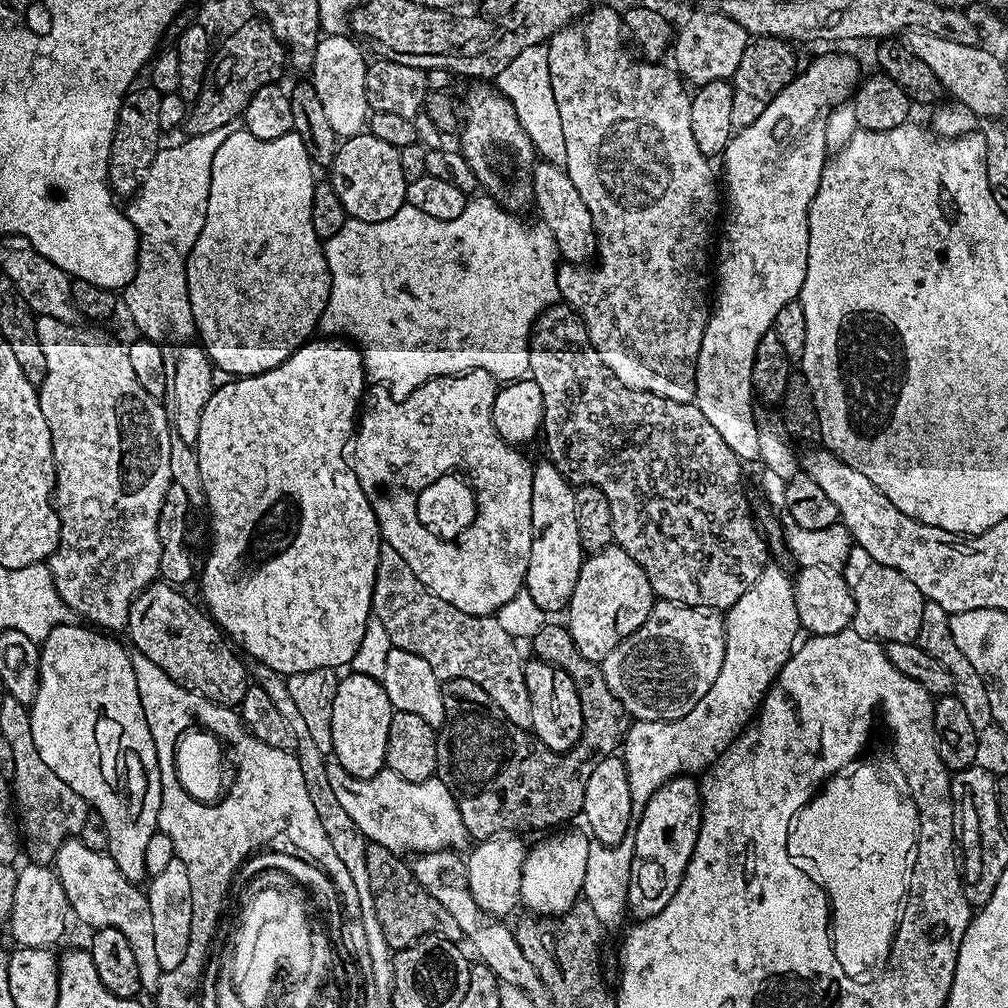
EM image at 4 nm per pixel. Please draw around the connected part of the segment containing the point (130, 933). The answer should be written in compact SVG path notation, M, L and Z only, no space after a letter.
M79 838L67 840L60 847L54 867L62 882L62 890L66 890L71 915L75 919L77 916L82 923L89 924L89 929L92 930L122 930L126 942L130 942L130 951L133 952L134 962L138 966L141 989L155 990L160 985L162 973L154 947L154 922L150 919L150 902L147 895L122 875L122 870L114 866L107 852L90 850L82 846Z

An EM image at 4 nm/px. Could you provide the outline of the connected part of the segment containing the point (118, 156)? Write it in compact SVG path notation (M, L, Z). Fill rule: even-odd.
M151 86L133 87L124 96L124 101L118 114L118 122L114 130L114 142L110 146L110 158L108 159L108 187L117 197L128 198L144 181L148 167L152 165L152 159L162 147L162 131L159 126L158 108L160 93Z

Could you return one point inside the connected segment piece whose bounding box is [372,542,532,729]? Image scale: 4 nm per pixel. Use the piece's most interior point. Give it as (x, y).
(458, 645)

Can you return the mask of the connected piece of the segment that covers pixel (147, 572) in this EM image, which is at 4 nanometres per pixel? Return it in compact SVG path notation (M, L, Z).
M49 316L36 317L36 329L38 330L38 342L42 342L42 354L46 354L46 378L39 384L40 405L42 415L46 417L46 426L50 426L50 442L54 454L54 466L56 467L56 490L54 503L56 513L60 519L60 541L54 550L54 554L48 557L46 563L50 574L54 578L54 586L66 602L69 613L76 612L81 621L95 626L108 634L120 634L128 627L128 615L130 606L137 594L148 584L153 583L160 574L160 547L158 546L158 510L162 510L162 498L166 498L166 490L173 484L170 474L170 412L164 408L159 399L146 390L142 390L142 382L134 374L130 367L130 354L127 347L119 344L108 332L99 332L99 327L80 328L79 323L67 324L58 318Z

